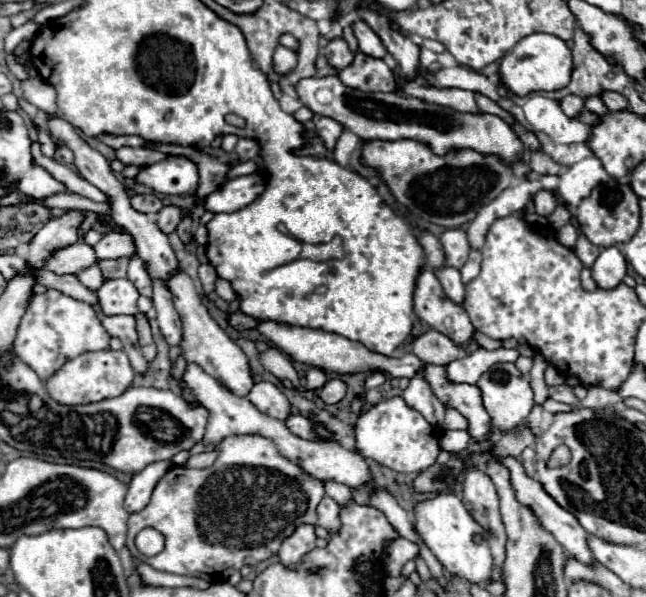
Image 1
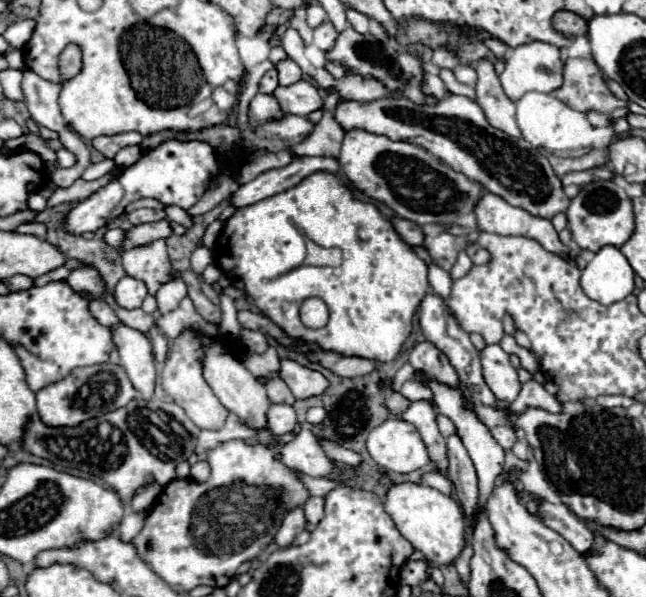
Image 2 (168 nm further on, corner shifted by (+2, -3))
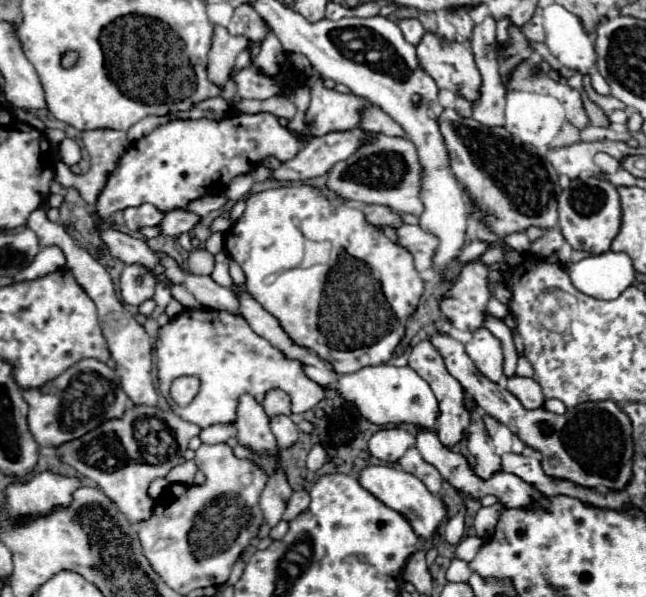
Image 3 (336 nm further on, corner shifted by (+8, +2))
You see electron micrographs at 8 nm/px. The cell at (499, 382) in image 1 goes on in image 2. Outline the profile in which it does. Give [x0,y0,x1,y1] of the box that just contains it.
[480,344,522,402]

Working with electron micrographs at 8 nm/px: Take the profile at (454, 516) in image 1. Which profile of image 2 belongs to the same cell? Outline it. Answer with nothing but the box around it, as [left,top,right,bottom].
[384,484,466,566]

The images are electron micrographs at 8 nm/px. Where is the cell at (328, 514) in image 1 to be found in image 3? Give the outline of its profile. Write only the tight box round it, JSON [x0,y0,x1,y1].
[282,491,310,521]

